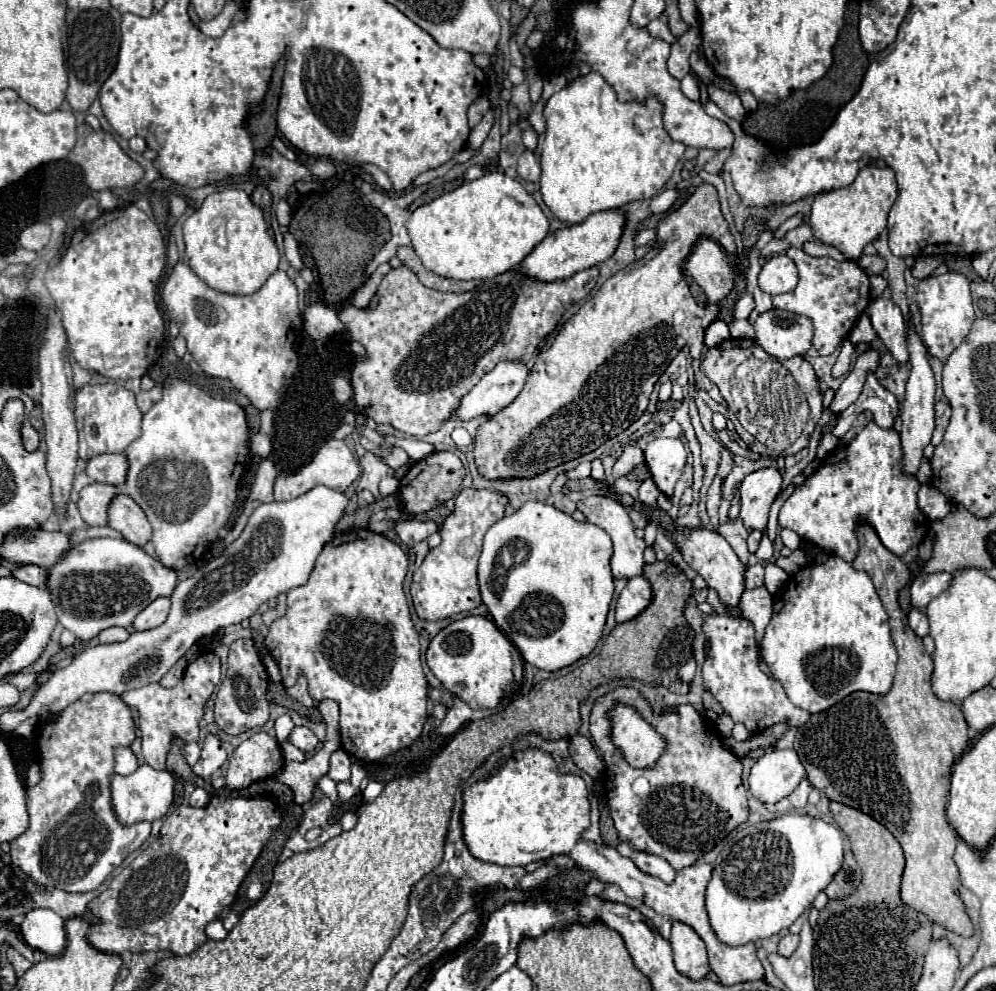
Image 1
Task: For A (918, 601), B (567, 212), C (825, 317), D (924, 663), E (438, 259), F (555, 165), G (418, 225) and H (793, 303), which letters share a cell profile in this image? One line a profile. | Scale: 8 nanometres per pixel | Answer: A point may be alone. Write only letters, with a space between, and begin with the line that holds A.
A
B F
C H
D
E G

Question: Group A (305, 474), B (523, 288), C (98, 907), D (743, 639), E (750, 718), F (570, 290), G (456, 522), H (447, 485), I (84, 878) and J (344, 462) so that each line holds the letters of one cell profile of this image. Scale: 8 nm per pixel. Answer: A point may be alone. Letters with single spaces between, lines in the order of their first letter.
A J
B F
C
D E
G
H
I

